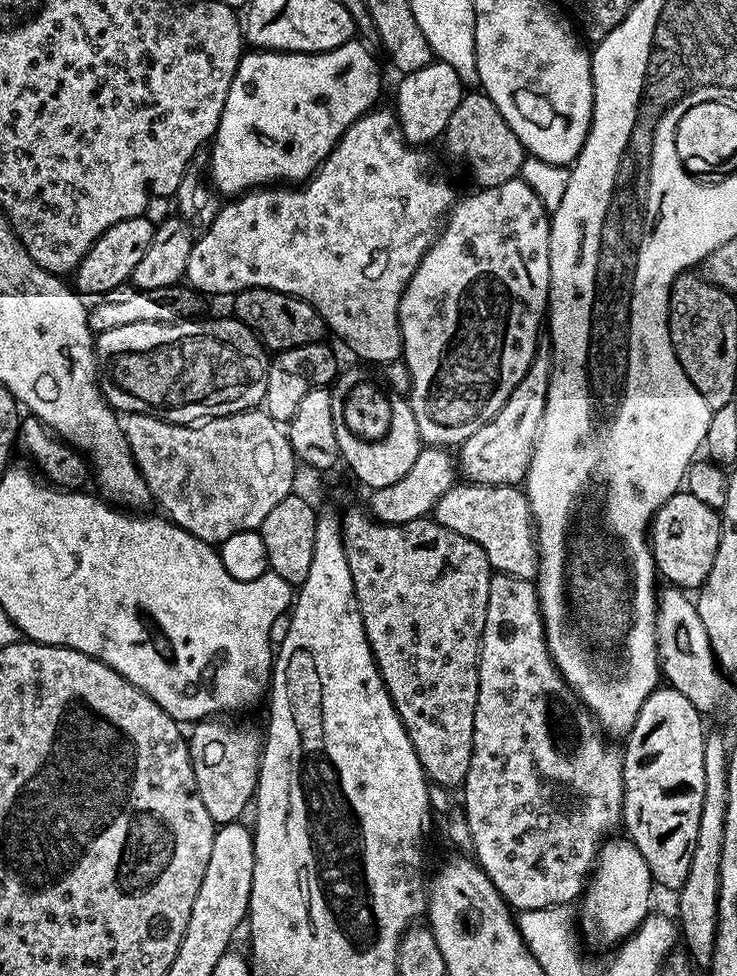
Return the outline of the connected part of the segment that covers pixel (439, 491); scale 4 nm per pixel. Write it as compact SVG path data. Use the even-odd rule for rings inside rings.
M424 446L421 447L418 458L414 458L414 466L406 478L398 478L390 486L371 489L372 496L366 503L367 511L373 520L381 524L405 524L427 517L435 509L438 498L446 494L458 480L458 464L447 447Z

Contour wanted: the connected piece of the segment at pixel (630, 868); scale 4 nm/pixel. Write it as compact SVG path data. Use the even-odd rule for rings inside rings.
M608 838L601 843L600 851L596 853L592 875L588 877L578 900L579 931L585 937L588 935L590 939L600 942L617 943L635 932L640 922L650 914L648 899L652 896L652 888L654 889L646 858L642 858L642 854L633 846L631 840L616 839Z

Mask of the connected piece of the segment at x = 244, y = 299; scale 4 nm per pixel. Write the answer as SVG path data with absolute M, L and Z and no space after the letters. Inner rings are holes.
M248 288L245 292L235 293L235 319L241 320L246 327L252 329L260 337L260 343L273 353L285 352L303 344L315 344L326 332L324 320L316 313L313 304L301 300L299 296L291 296L269 288Z

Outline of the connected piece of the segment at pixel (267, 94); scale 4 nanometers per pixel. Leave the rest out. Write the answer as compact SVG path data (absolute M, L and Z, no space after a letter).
M349 42L338 46L334 50L329 52L265 52L263 50L248 50L243 53L240 57L240 65L238 70L234 74L234 82L230 82L230 94L226 94L226 106L222 110L222 118L220 119L220 125L216 131L216 135L210 144L210 179L219 195L224 198L235 198L243 193L250 192L259 189L261 186L272 186L277 182L304 182L309 179L315 173L316 169L319 168L320 163L329 156L333 150L336 149L336 143L342 138L344 131L348 129L358 118L362 118L366 113L372 111L373 108L377 107L378 101L376 100L380 96L380 68L376 65L376 60L363 48L362 45L356 44L357 42Z

